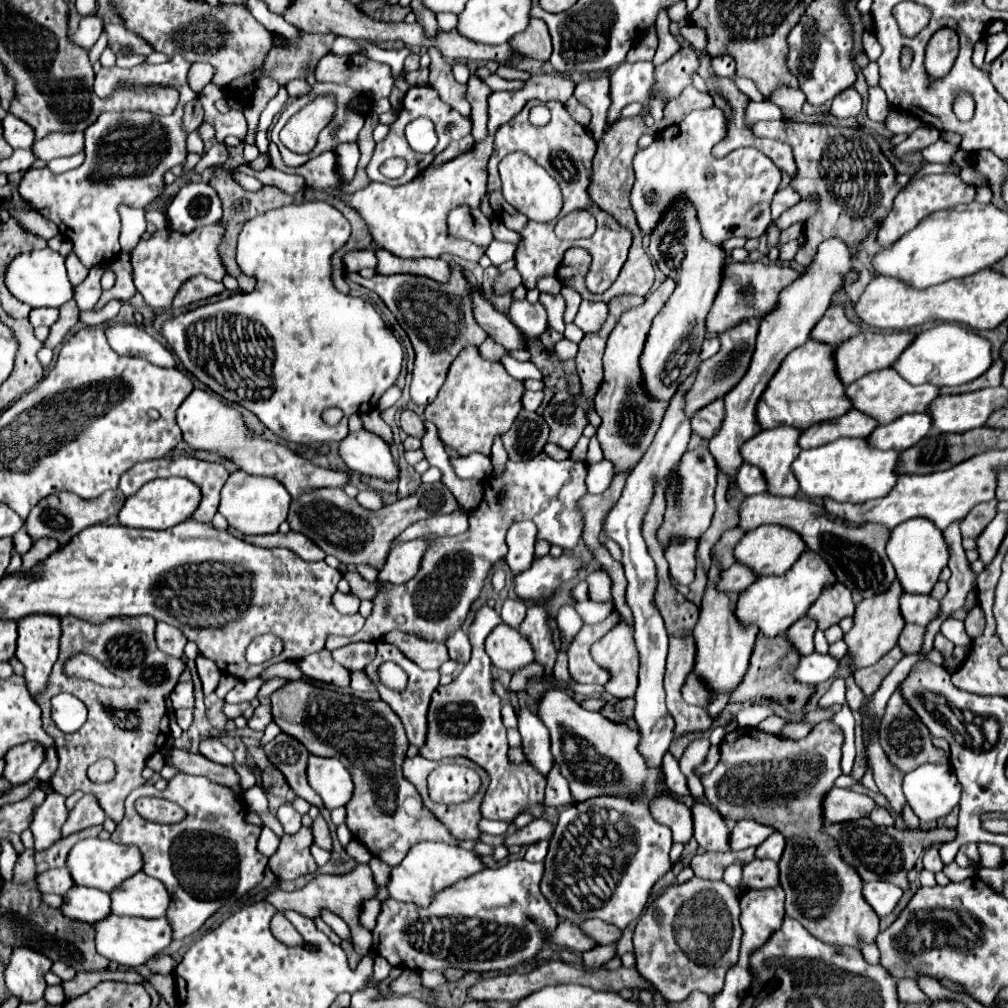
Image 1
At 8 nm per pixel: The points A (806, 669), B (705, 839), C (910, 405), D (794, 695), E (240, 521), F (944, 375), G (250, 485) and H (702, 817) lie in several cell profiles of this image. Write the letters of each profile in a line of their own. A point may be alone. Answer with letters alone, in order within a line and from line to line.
A
B H
C
D
E G
F

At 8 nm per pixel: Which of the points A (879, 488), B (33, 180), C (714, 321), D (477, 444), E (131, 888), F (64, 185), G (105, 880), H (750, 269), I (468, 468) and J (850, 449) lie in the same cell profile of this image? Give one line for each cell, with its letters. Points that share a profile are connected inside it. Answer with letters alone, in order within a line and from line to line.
A J
B F
C H
D
E
G
I

